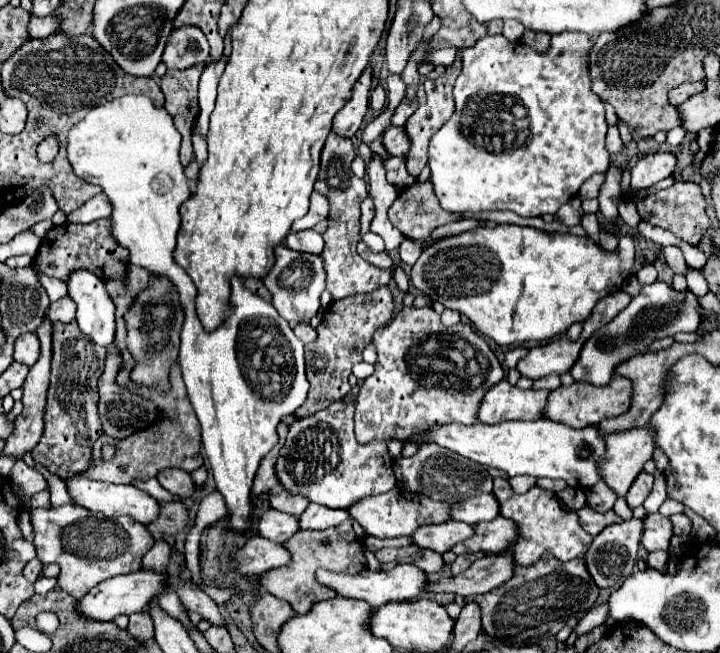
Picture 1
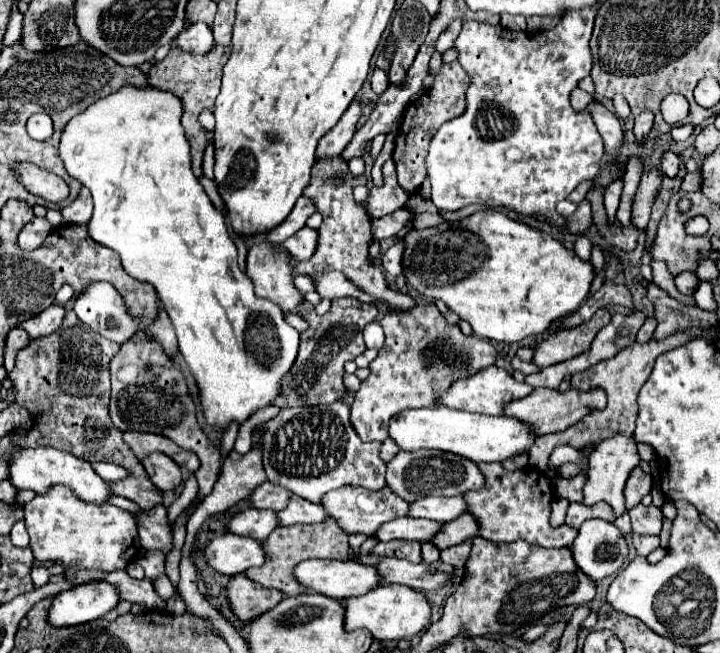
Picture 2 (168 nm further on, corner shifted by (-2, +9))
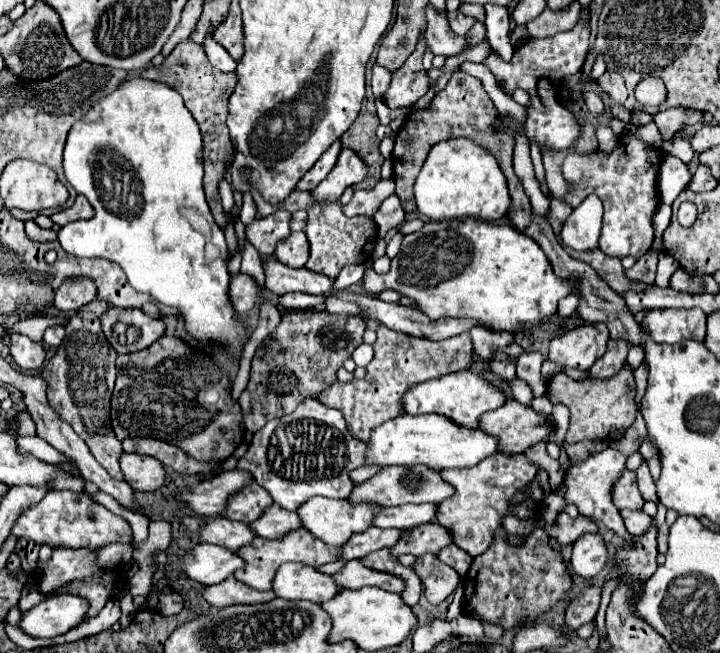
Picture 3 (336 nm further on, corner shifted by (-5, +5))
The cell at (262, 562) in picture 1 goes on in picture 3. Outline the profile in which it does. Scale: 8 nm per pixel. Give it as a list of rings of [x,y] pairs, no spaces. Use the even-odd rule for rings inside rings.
[[[198,544],[182,558],[186,576],[204,586],[218,584],[240,568],[244,568],[244,560],[236,552],[218,544]]]

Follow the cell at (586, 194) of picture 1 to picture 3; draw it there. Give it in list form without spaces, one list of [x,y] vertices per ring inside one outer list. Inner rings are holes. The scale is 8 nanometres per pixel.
[[[550,200],[550,224],[554,228],[556,234],[560,234],[560,224],[564,222],[564,218],[568,218],[572,212],[572,208],[564,202],[564,200]]]

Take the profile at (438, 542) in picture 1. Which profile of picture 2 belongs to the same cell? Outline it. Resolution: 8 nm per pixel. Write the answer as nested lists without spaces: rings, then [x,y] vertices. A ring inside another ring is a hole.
[[[403,516],[403,518],[395,518],[395,520],[389,520],[389,522],[381,524],[381,528],[373,536],[379,542],[389,542],[389,540],[427,542],[429,538],[433,538],[439,532],[441,526],[443,526],[441,522]]]

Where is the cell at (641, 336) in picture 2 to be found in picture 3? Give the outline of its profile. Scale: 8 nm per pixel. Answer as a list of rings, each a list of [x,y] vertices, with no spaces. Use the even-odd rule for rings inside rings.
[[[631,346],[628,352],[626,362],[630,365],[632,370],[636,370],[644,361],[645,351],[641,346]]]

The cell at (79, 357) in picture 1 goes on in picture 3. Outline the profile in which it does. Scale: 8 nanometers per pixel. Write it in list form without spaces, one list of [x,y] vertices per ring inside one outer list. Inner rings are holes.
[[[80,308],[78,314],[72,314],[70,326],[66,326],[66,336],[58,346],[56,354],[44,364],[42,376],[48,382],[48,404],[58,412],[58,416],[68,422],[74,432],[88,444],[92,456],[116,478],[124,480],[120,470],[122,442],[116,438],[110,424],[110,396],[116,380],[116,350],[108,344],[100,328],[100,316]],[[72,328],[72,334],[68,332]]]

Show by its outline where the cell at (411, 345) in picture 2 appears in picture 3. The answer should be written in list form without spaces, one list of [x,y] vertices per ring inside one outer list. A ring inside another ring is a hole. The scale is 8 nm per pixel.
[[[378,324],[378,340],[374,342],[374,360],[368,364],[368,374],[364,380],[352,380],[350,384],[336,382],[328,392],[322,392],[318,400],[326,406],[340,408],[346,416],[348,430],[362,442],[370,442],[370,432],[402,414],[402,398],[406,390],[420,382],[428,382],[452,372],[468,370],[474,362],[474,348],[470,334],[464,332],[460,336],[448,338],[444,344],[434,344],[424,338],[408,336],[404,332],[396,332]]]

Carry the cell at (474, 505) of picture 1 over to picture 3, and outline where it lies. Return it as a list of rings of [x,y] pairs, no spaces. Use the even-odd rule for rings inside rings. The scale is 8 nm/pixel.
[[[404,504],[404,506],[394,506],[394,508],[384,508],[380,516],[374,520],[374,526],[378,528],[416,528],[420,524],[434,522],[438,514],[436,504]],[[398,524],[398,526],[390,526]]]

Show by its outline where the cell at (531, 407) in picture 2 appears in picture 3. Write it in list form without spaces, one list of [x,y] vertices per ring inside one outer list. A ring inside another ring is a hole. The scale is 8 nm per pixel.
[[[508,400],[504,406],[486,412],[480,418],[480,430],[492,430],[494,436],[500,436],[500,452],[506,454],[522,454],[554,432],[548,418],[518,400]]]

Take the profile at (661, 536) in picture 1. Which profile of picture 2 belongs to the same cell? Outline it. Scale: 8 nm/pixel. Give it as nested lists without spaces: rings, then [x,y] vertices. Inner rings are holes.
[[[637,504],[635,508],[631,508],[627,512],[631,516],[631,524],[633,524],[633,532],[637,534],[659,534],[661,532],[661,510],[655,506],[643,506]]]

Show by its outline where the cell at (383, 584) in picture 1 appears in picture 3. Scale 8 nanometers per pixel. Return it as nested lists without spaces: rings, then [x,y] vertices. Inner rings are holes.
[[[286,562],[276,572],[274,592],[284,600],[310,600],[324,604],[342,590],[330,574],[324,574],[308,564]]]

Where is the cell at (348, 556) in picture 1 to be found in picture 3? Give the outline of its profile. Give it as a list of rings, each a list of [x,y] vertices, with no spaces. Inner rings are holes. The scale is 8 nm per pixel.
[[[300,528],[296,532],[290,532],[288,536],[280,538],[280,540],[268,540],[268,538],[256,538],[252,544],[248,544],[248,548],[240,548],[238,550],[240,556],[244,556],[246,566],[240,568],[240,572],[234,572],[236,580],[256,588],[256,590],[272,590],[272,582],[274,576],[280,568],[280,564],[284,562],[302,562],[302,564],[310,564],[310,566],[322,566],[334,560],[342,558],[342,550],[340,546],[332,546],[322,542],[320,538],[312,536],[308,530]]]

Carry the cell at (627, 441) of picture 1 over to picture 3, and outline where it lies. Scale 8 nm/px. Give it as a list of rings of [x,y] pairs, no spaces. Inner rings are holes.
[[[606,448],[606,450],[602,450],[602,452],[594,454],[594,456],[590,456],[586,462],[570,468],[568,478],[566,478],[566,502],[576,504],[580,514],[584,514],[584,516],[588,516],[588,518],[592,518],[596,522],[602,522],[604,526],[614,530],[622,540],[628,540],[628,544],[634,544],[636,536],[632,536],[626,530],[624,520],[620,516],[620,510],[612,502],[614,484],[618,482],[618,478],[622,476],[624,470],[626,470],[626,456],[620,450]]]

